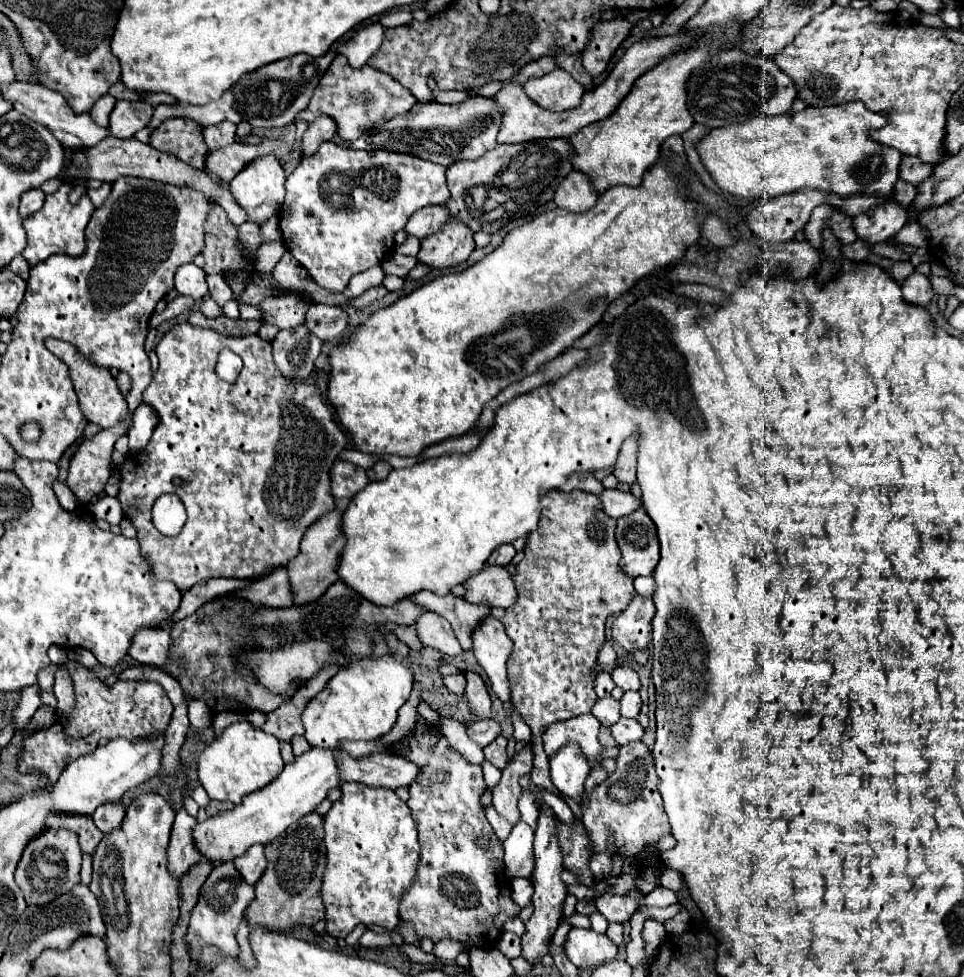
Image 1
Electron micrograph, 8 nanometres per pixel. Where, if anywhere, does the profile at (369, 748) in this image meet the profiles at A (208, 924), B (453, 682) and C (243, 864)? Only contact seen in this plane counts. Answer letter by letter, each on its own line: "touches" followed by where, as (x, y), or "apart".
A: touches (224, 861)
B: apart
C: touches (248, 849)

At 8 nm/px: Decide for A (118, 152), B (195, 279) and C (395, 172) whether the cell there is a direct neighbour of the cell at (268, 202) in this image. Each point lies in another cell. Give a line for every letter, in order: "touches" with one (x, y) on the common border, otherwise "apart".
A: touches (237, 202)
B: apart
C: touches (284, 197)

